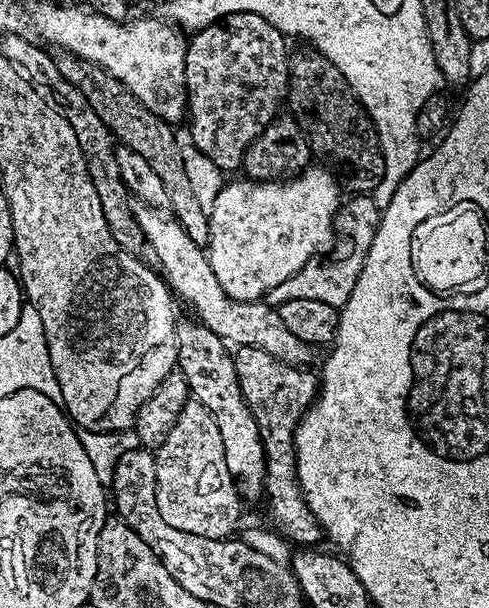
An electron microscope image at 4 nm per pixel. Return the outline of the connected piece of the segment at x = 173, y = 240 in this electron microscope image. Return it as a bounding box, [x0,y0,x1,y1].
[135,204,317,368]

